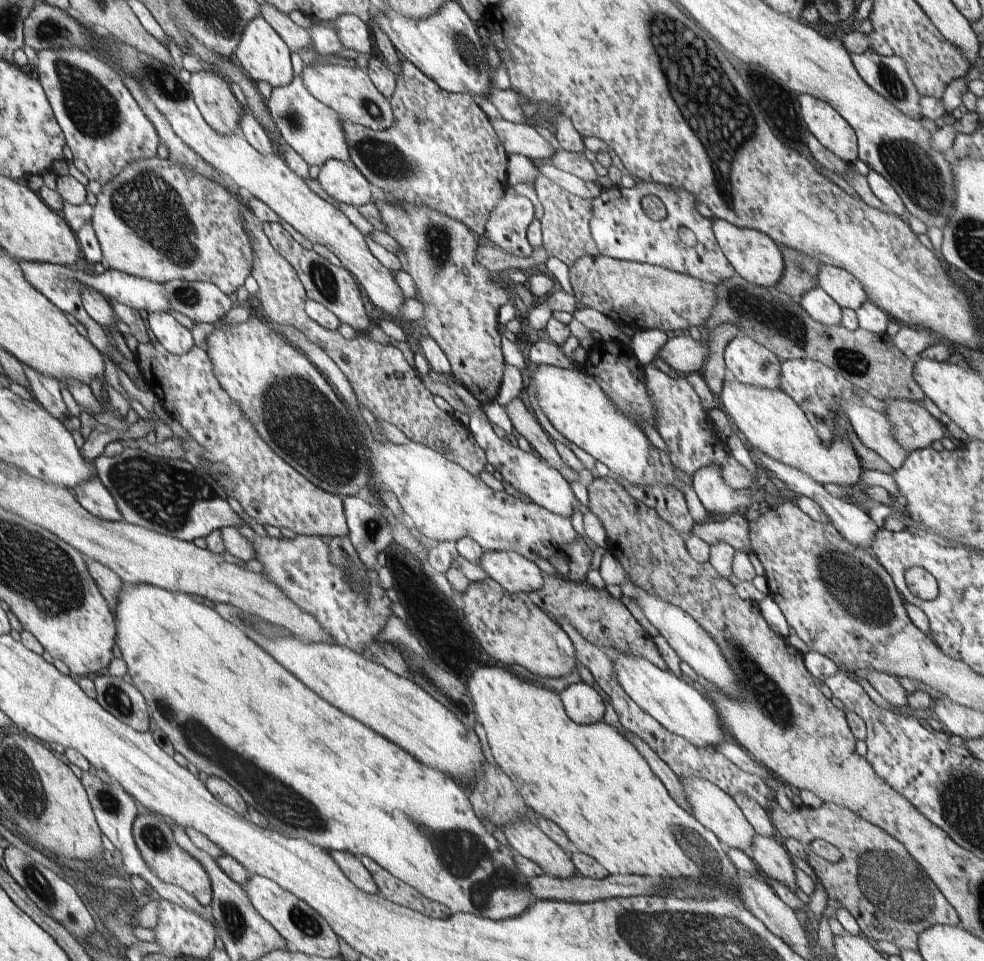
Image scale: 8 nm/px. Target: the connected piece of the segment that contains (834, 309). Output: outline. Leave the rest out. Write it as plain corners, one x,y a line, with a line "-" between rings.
822,287
807,291
799,303
816,322
829,327
841,324
841,306

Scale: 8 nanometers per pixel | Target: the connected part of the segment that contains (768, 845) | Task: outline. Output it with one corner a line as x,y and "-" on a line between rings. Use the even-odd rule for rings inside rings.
756,834
748,855
760,866
760,870
764,874
782,882
786,888
795,893
796,888
798,888
794,873
795,866
791,854
783,845
774,839

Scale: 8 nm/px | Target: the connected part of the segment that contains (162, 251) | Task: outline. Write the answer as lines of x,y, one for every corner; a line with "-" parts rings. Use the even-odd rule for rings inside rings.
156,156
129,164
120,175
102,185
91,225
110,268
162,284
176,279
208,281
234,297
253,270
253,245
243,220
246,209
250,208
241,194
234,195
209,177

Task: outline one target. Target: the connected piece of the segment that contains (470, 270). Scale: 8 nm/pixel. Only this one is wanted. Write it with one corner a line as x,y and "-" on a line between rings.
392,196
376,201
375,205
383,223
386,223
386,233
401,246
401,252
396,256
401,260
403,270
415,280
416,299
425,307
422,318
426,322
426,330
448,357
455,381
466,387
480,403
492,402
499,395
506,364
497,324
502,320
500,306
506,305
508,300
505,290
490,282
490,271
474,260
475,234
465,224
425,205
412,205
406,200
398,202

